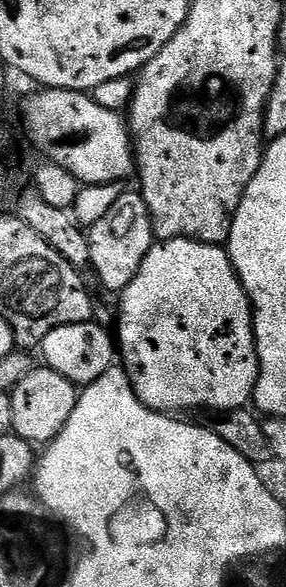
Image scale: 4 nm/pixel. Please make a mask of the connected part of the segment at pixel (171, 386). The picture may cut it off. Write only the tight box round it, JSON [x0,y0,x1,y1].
[117,237,259,411]

